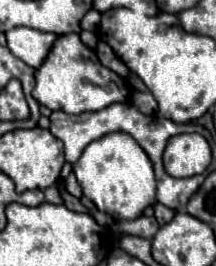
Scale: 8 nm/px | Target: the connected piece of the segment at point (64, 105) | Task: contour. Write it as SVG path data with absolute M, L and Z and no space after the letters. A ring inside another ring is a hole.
M69 33L57 39L53 53L49 53L47 61L37 69L37 85L33 89L33 97L53 111L59 109L77 115L85 111L101 111L111 103L129 101L129 87L125 79L101 65L95 51L85 47L79 35Z

